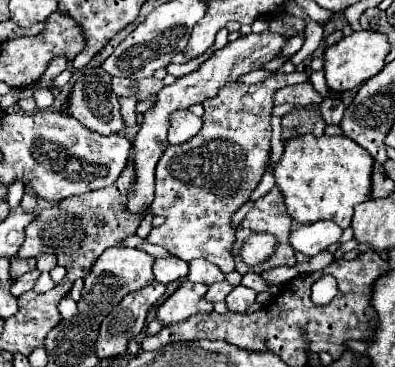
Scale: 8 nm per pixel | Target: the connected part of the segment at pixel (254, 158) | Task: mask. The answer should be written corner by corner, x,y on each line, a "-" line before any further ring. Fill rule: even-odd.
292,71
292,73
274,73
272,77
264,79
262,83
258,85
224,85
216,97
210,97
206,101
202,101
202,107
204,107
204,127
200,129
200,133
196,137
192,137
190,141
182,143
182,145
170,145
164,155
160,157
158,165
156,165
156,197
154,197
154,203
152,203
152,213
156,215
162,215
166,217
166,221
158,227
158,229
152,229
150,235
148,235
148,241
150,243
156,243
156,245
162,245
170,255
190,263
192,259
208,259
212,261
214,265
218,265
222,269
222,273
230,273
234,271
234,259
232,259
232,245
234,245
234,227
230,227
230,217
234,211
238,211
248,199
250,199
250,193
256,189
256,185
260,183
262,175
266,173
268,169
268,159
270,159
270,137
272,137
272,127
270,127
270,115
272,115
272,107
274,107
274,93
286,85
294,85
294,83
306,83
308,81
308,73
298,73
298,71

